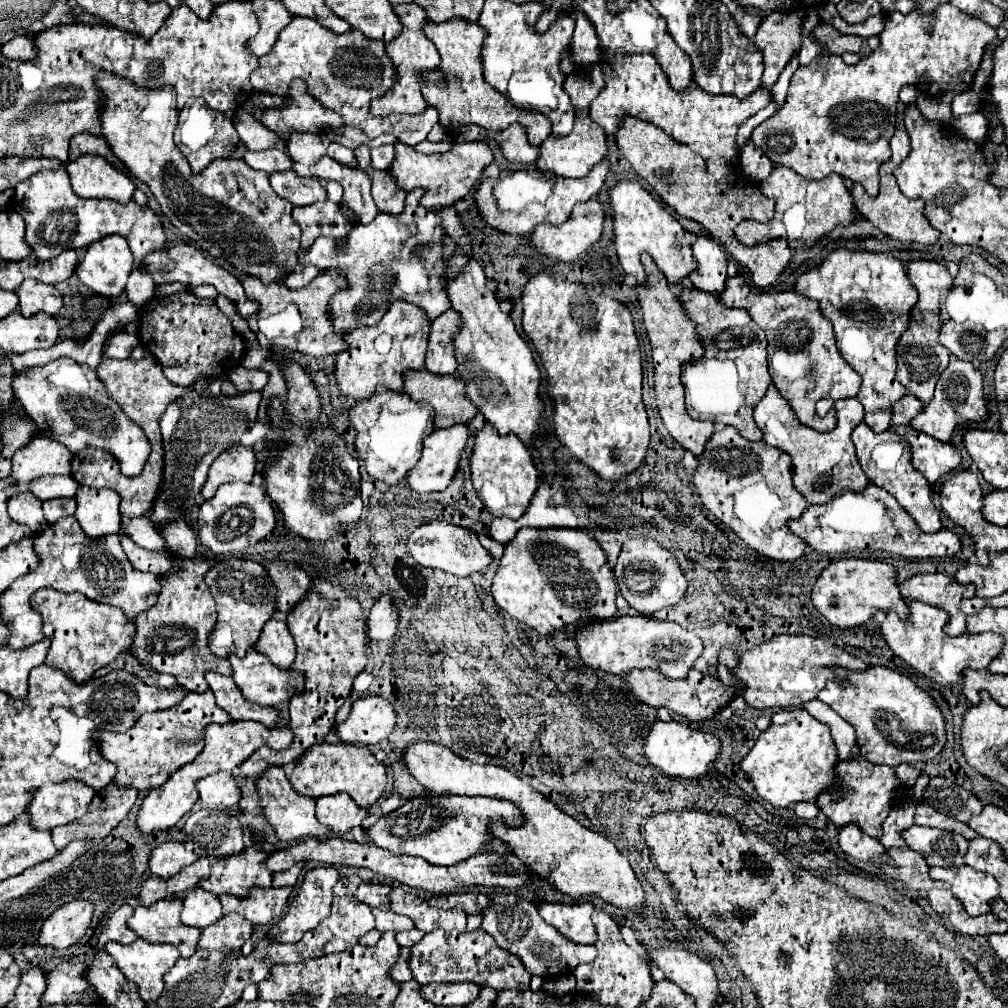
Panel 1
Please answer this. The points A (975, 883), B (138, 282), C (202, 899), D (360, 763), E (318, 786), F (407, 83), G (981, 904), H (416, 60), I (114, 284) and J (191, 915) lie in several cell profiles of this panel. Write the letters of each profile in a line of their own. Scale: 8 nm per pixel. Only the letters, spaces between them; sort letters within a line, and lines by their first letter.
A G
B
C J
D E
F H
I

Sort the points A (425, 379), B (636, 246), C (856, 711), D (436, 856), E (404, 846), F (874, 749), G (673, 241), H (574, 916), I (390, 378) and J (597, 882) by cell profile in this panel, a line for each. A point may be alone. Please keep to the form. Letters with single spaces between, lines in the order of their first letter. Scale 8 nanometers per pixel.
A
B G
C F
D E
H
I
J

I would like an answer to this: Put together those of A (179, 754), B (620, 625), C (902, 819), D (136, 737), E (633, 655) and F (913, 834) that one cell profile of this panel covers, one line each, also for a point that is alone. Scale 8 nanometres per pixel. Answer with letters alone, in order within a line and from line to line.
A D
B E
C
F

